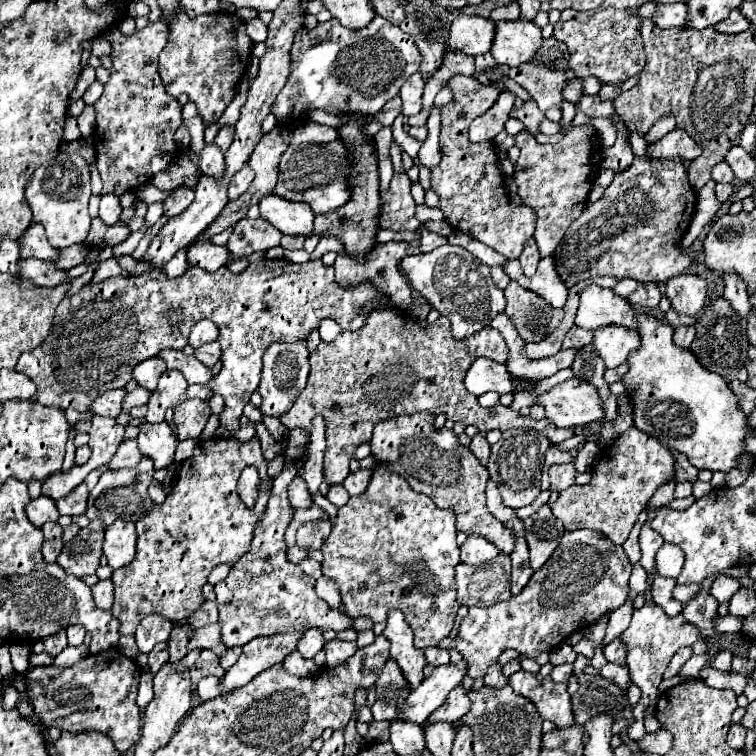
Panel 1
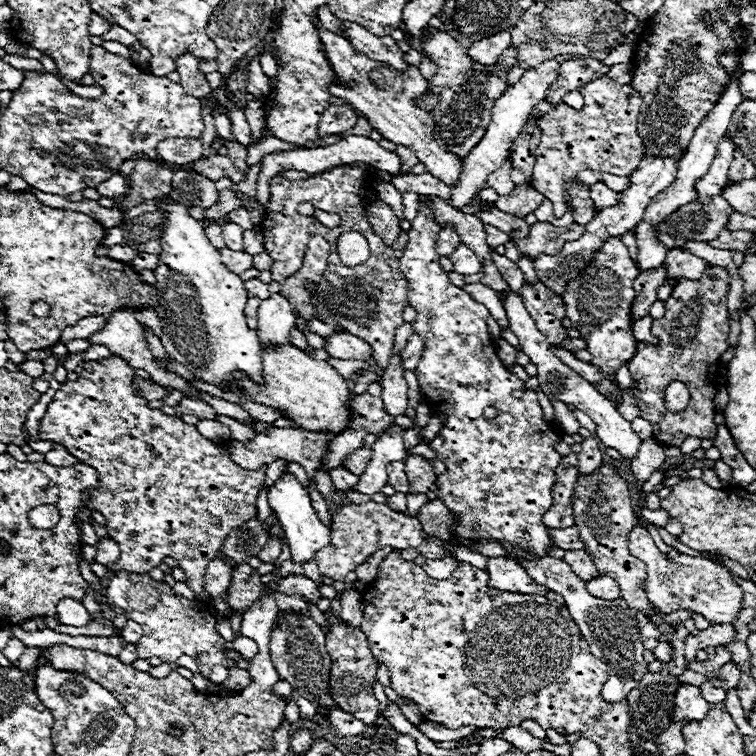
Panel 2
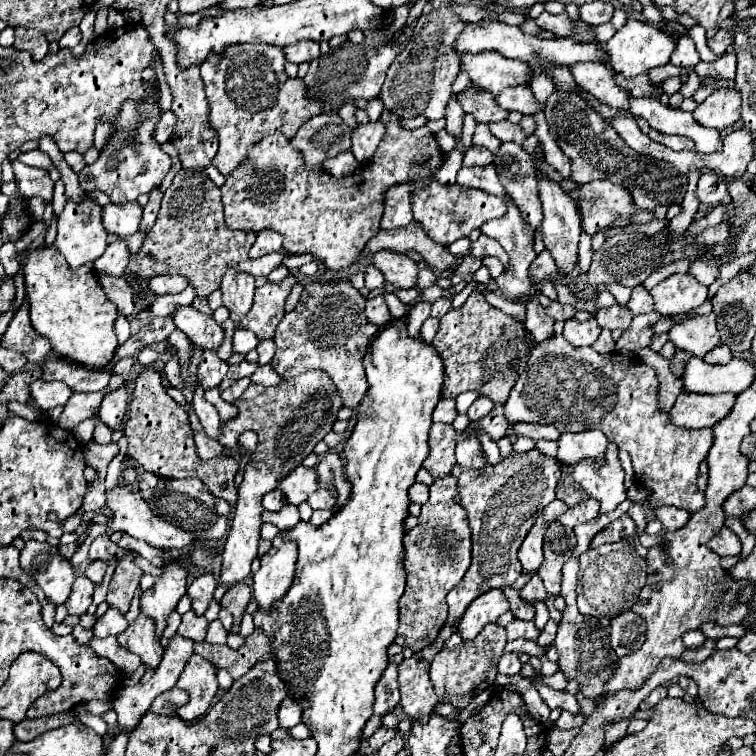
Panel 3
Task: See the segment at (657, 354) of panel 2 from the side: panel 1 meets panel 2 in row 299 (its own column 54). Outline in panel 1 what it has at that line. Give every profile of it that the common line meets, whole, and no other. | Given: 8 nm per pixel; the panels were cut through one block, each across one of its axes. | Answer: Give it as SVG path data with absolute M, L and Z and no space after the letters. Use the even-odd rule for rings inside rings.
M116 648L90 654L70 668L36 666L26 678L28 696L40 724L56 726L66 732L96 730L112 738L118 752L126 752L140 738L140 708L136 706L138 666Z

